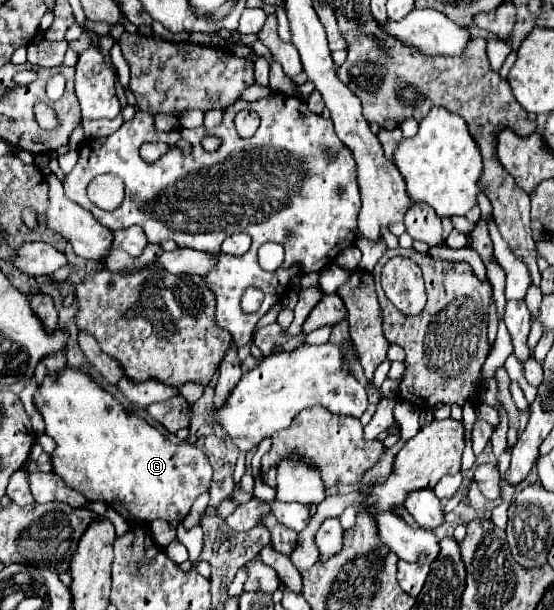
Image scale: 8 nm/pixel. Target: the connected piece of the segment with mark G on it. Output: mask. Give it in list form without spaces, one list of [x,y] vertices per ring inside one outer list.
[[[66,367],[56,377],[46,377],[34,397],[34,403],[44,417],[46,433],[56,441],[56,451],[52,453],[54,473],[62,477],[66,485],[78,489],[78,493],[82,493],[88,501],[118,501],[120,507],[138,521],[182,521],[190,513],[196,497],[212,487],[212,465],[204,451],[194,445],[174,445],[142,417],[126,413],[126,409],[110,393],[78,369]]]

